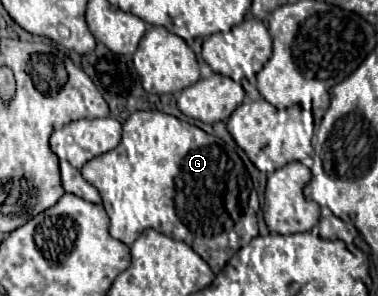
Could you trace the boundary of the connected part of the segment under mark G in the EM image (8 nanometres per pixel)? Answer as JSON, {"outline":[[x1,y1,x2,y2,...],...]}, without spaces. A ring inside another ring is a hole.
{"outline":[[134,112,124,122,122,142,114,150,86,162,82,176,102,196,104,208,110,216,110,236,126,246,132,246,142,230,154,228,168,238,186,242,202,260,208,262,212,272,218,274,242,246,244,234,250,232,246,242,258,236,258,194,236,150,230,150,220,138,206,134,198,126,182,122,176,116,164,112]]}

